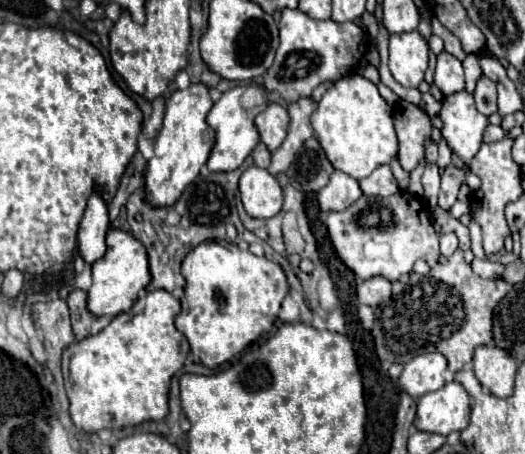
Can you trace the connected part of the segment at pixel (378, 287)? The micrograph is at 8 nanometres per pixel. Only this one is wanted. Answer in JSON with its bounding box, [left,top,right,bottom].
[356,277,390,307]

